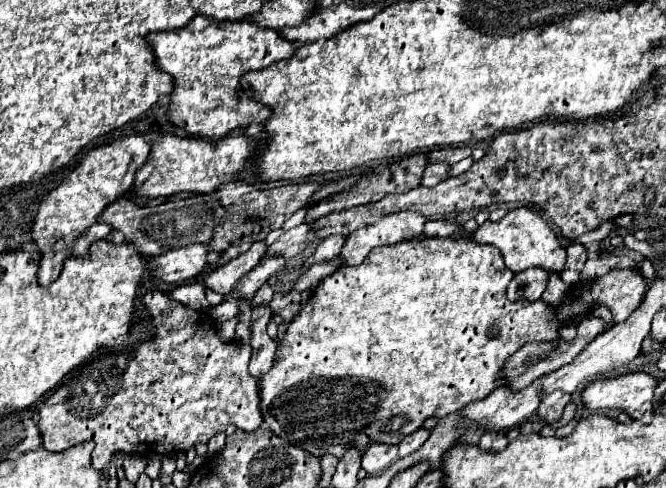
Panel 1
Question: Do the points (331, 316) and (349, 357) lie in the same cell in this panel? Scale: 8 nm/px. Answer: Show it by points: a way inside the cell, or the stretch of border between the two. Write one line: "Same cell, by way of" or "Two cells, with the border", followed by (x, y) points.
Same cell, by way of (345, 353)

